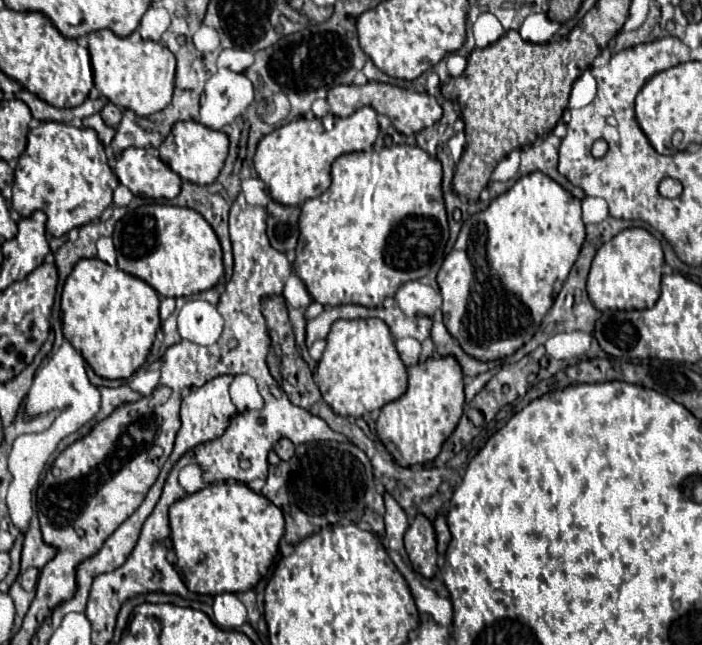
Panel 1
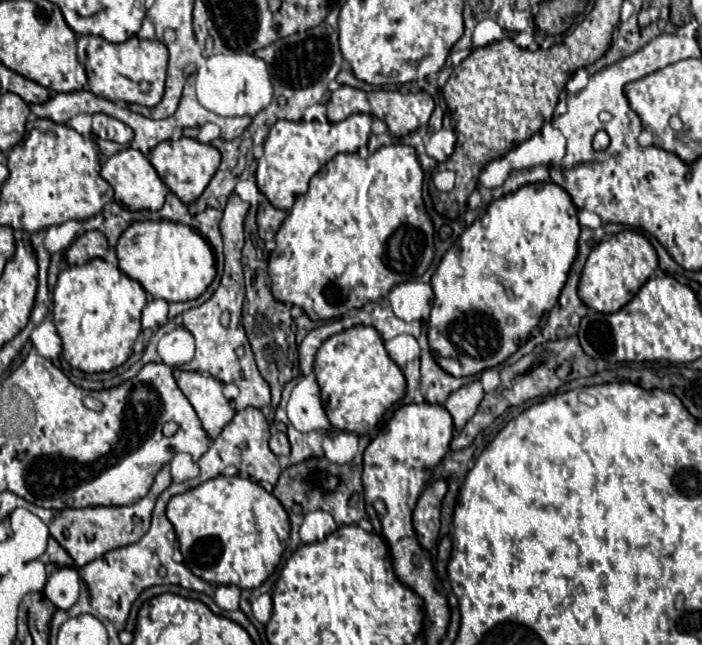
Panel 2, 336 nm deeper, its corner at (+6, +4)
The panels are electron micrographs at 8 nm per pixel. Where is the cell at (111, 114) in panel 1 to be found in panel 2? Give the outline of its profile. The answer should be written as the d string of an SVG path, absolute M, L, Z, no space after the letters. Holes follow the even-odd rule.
M104 113L92 115L92 131L100 139L110 139L116 143L128 143L132 139L132 129L128 125L124 125L122 121L118 121L110 115L104 115Z

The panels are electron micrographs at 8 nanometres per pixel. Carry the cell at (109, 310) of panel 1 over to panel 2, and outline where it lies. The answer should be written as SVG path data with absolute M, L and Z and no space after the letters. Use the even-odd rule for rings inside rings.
M104 259L66 267L54 287L54 325L62 339L64 359L86 373L120 367L132 355L134 341L142 331L140 313L146 301L144 287Z

